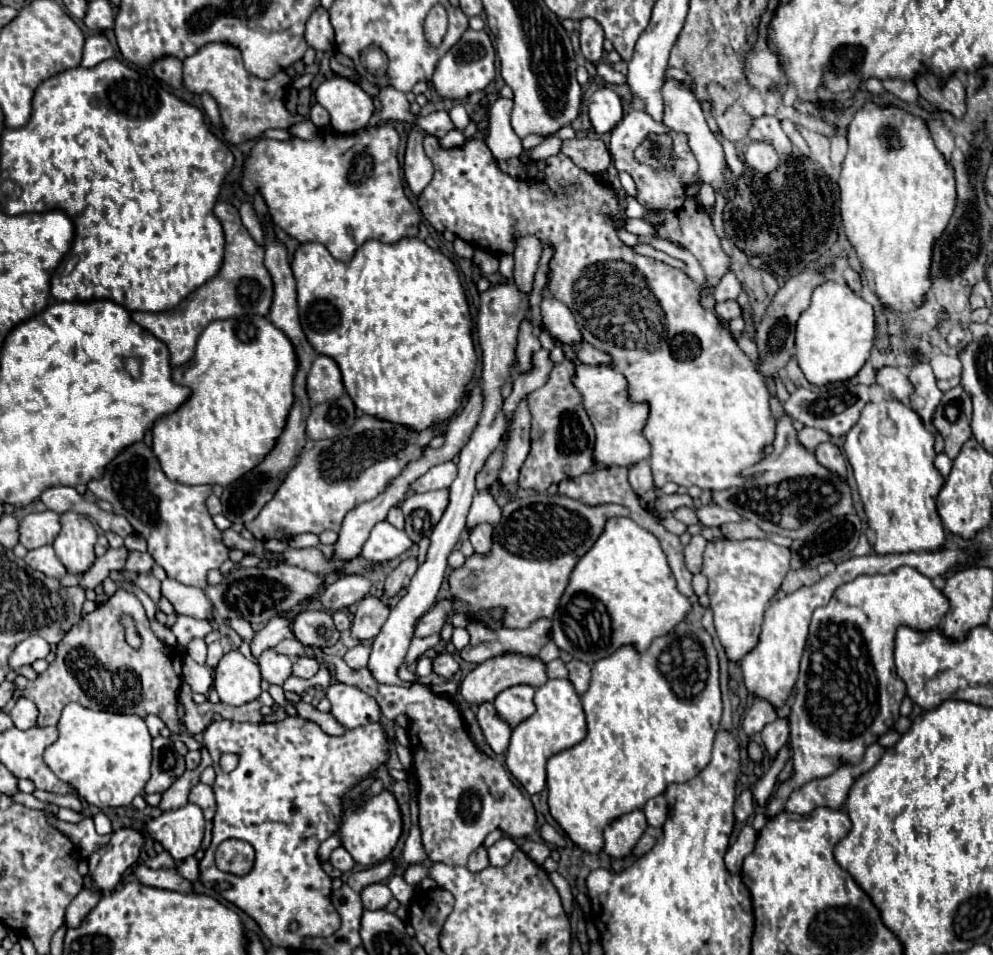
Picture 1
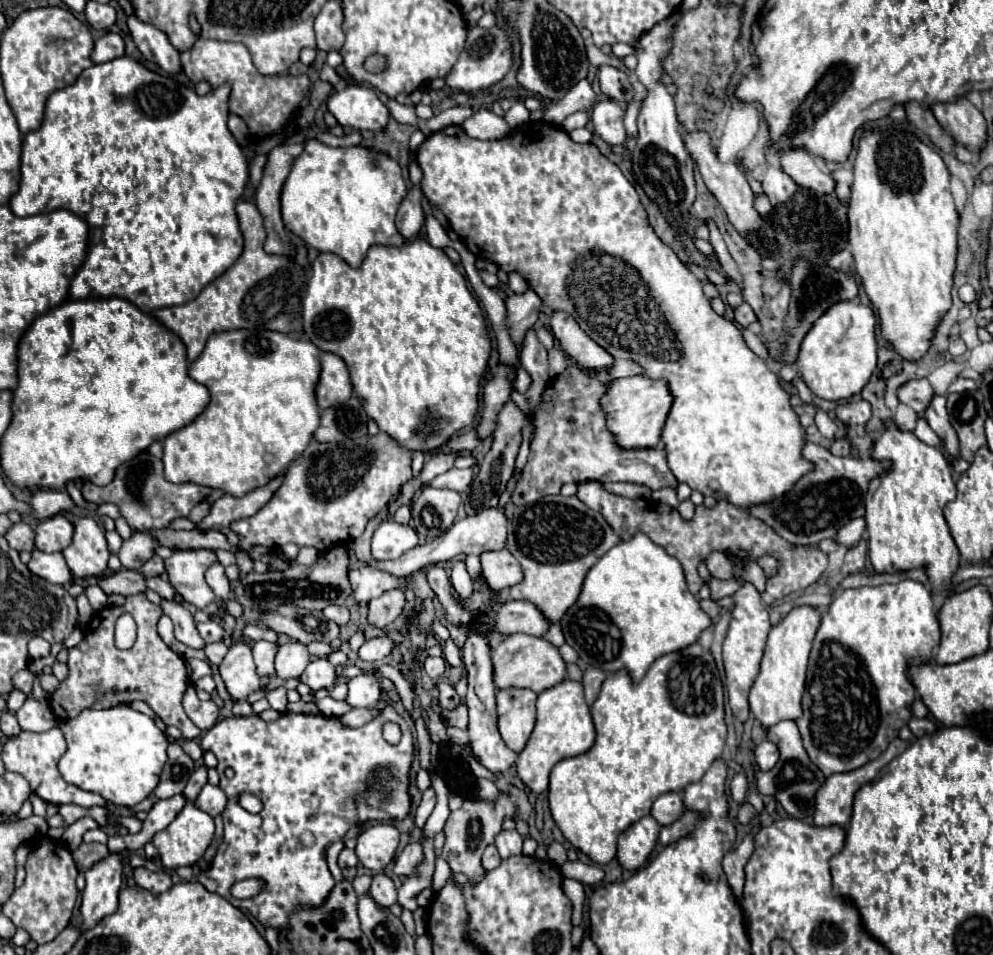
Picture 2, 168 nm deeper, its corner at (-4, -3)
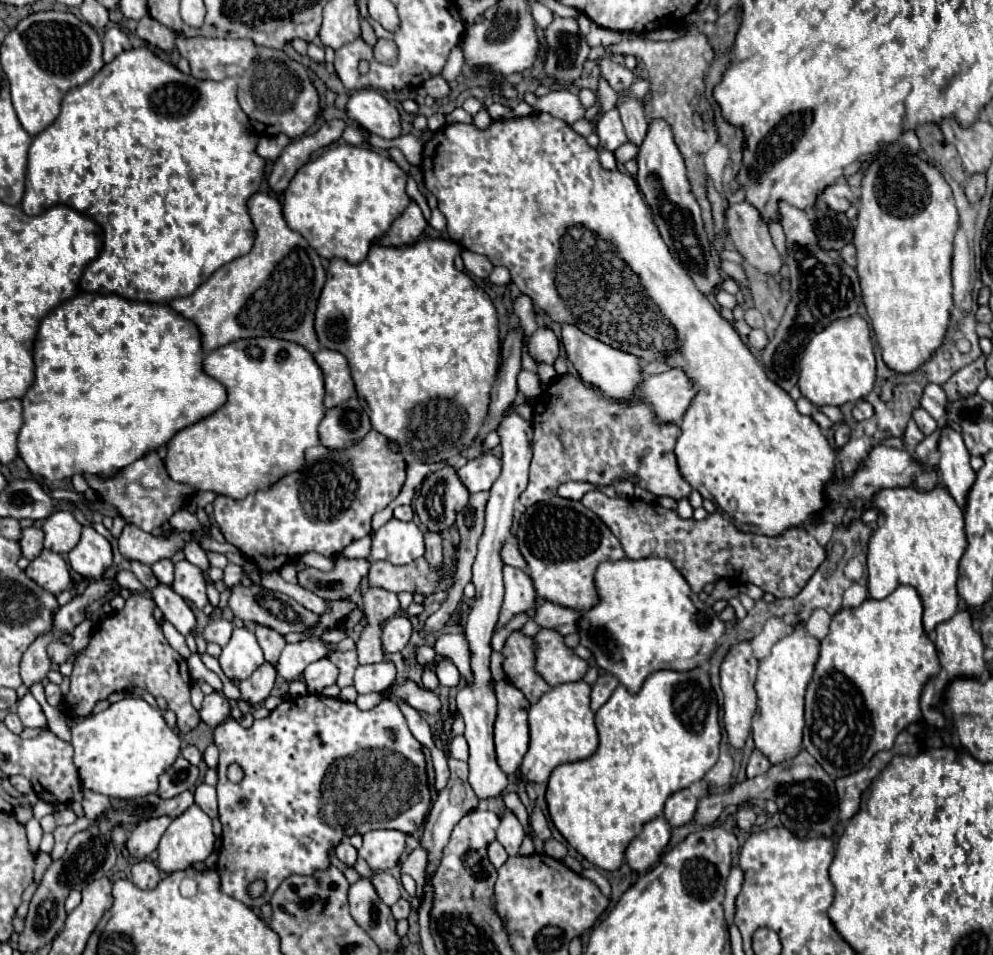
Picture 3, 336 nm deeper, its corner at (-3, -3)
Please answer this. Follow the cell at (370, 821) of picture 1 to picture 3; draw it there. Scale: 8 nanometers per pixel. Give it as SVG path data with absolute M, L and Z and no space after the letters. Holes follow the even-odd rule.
M372 830L364 834L364 846L358 854L370 864L372 870L390 870L398 864L404 848L406 836L398 830Z

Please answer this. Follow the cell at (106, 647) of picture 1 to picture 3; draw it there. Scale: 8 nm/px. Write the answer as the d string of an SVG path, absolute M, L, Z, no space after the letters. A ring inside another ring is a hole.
M132 594L126 600L126 606L118 612L114 612L112 616L108 616L104 622L100 622L100 626L96 628L90 646L76 658L74 662L74 670L70 674L70 692L64 698L66 708L70 710L68 714L76 714L76 716L88 716L94 708L94 704L98 700L108 698L112 692L126 692L132 686L140 686L146 692L150 692L152 696L162 696L168 702L168 708L172 712L176 712L178 716L178 730L190 732L198 726L200 722L200 714L194 710L194 706L190 704L190 672L188 672L188 664L186 660L168 644L168 640L162 634L160 624L154 620L152 610L154 610L154 602L152 598L144 598L140 594Z

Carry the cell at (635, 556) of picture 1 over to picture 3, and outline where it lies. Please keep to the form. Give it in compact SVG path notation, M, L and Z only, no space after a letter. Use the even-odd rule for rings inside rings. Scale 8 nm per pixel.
M664 558L604 562L596 572L596 590L600 598L598 604L584 610L578 622L580 642L592 650L598 666L614 674L630 694L636 694L646 676L656 670L694 670L696 666L706 664L726 632L726 626L712 606L702 602L698 594L690 590L688 582L684 582L684 576L672 566L672 562Z

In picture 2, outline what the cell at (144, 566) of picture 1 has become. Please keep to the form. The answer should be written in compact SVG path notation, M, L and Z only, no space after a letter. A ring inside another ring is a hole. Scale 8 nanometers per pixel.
M159 556L149 558L149 562L145 562L143 568L141 568L139 572L141 572L145 578L151 578L151 576L159 576L159 574L163 574L163 572L165 572L163 558L159 558Z

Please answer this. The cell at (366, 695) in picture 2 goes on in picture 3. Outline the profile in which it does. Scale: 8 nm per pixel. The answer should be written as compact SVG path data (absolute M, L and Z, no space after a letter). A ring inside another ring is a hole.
M382 660L370 666L358 666L354 676L354 688L358 694L370 694L370 692L382 692L388 686L392 686L396 678L396 666L390 660Z

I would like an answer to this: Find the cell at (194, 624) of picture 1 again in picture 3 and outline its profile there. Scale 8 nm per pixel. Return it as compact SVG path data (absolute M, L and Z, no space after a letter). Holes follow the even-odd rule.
M214 618L204 628L202 636L204 636L206 642L216 642L216 644L224 646L232 636L232 624L228 620L224 620L224 618Z

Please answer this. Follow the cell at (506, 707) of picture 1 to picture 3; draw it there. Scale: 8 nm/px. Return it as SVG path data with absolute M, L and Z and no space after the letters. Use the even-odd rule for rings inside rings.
M496 682L498 718L494 724L496 762L510 776L516 774L528 750L528 708L530 702L510 682Z

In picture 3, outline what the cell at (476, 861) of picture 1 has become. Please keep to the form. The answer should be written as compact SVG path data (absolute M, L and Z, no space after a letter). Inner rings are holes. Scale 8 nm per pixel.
M494 840L494 842L488 846L488 856L490 856L490 862L494 864L494 868L500 868L500 866L506 862L506 858L508 858L504 846L500 846L498 840Z

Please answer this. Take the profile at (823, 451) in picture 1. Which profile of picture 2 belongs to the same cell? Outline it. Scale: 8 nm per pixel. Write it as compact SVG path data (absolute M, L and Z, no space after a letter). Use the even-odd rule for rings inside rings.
M839 438L839 440L835 440L833 444L831 444L831 448L829 448L829 452L833 454L833 456L841 456L841 458L847 458L849 456L849 442L845 440L845 438Z

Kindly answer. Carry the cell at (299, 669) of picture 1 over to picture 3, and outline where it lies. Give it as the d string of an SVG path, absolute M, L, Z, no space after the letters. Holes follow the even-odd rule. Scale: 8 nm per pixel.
M328 658L312 662L304 670L304 682L306 682L310 694L320 694L322 688L336 684L336 678L338 678L338 668Z

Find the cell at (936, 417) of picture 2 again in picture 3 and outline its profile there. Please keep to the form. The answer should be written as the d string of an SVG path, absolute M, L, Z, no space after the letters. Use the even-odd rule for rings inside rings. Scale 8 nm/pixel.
M944 428L938 442L938 450L942 454L938 464L942 484L956 500L956 504L964 510L964 494L968 494L968 490L972 488L976 472L970 466L970 454L964 446L962 434L954 432L952 428Z

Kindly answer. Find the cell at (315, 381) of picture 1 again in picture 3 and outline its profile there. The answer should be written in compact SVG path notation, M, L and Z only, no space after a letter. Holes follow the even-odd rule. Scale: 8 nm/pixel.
M322 348L314 354L314 360L318 362L320 370L324 372L324 382L326 382L324 404L326 404L326 408L338 406L354 396L354 382L350 376L348 360L340 352Z

